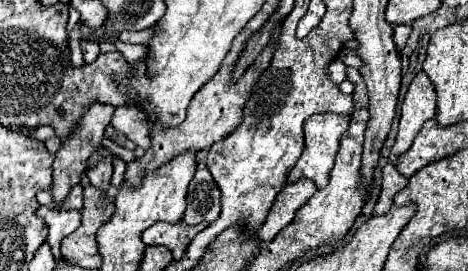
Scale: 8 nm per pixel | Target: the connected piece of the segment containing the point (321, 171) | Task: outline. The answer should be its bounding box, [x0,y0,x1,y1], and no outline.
[287,114,349,190]

